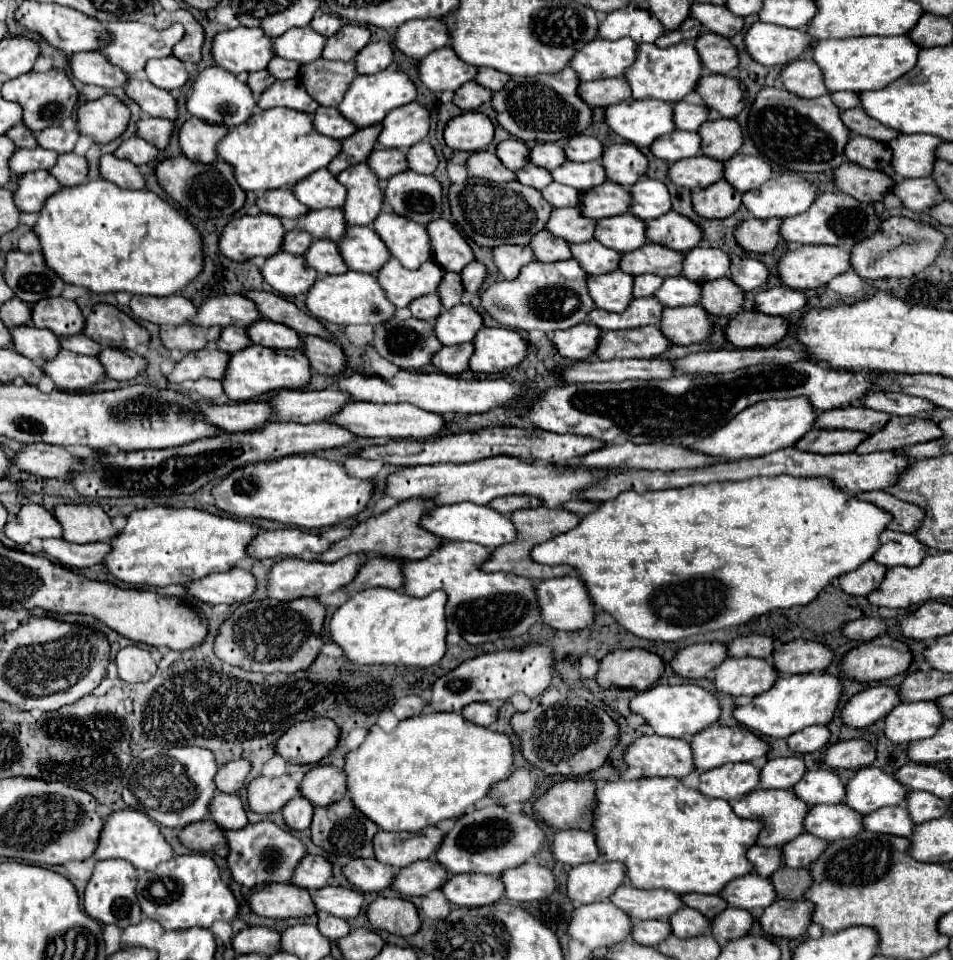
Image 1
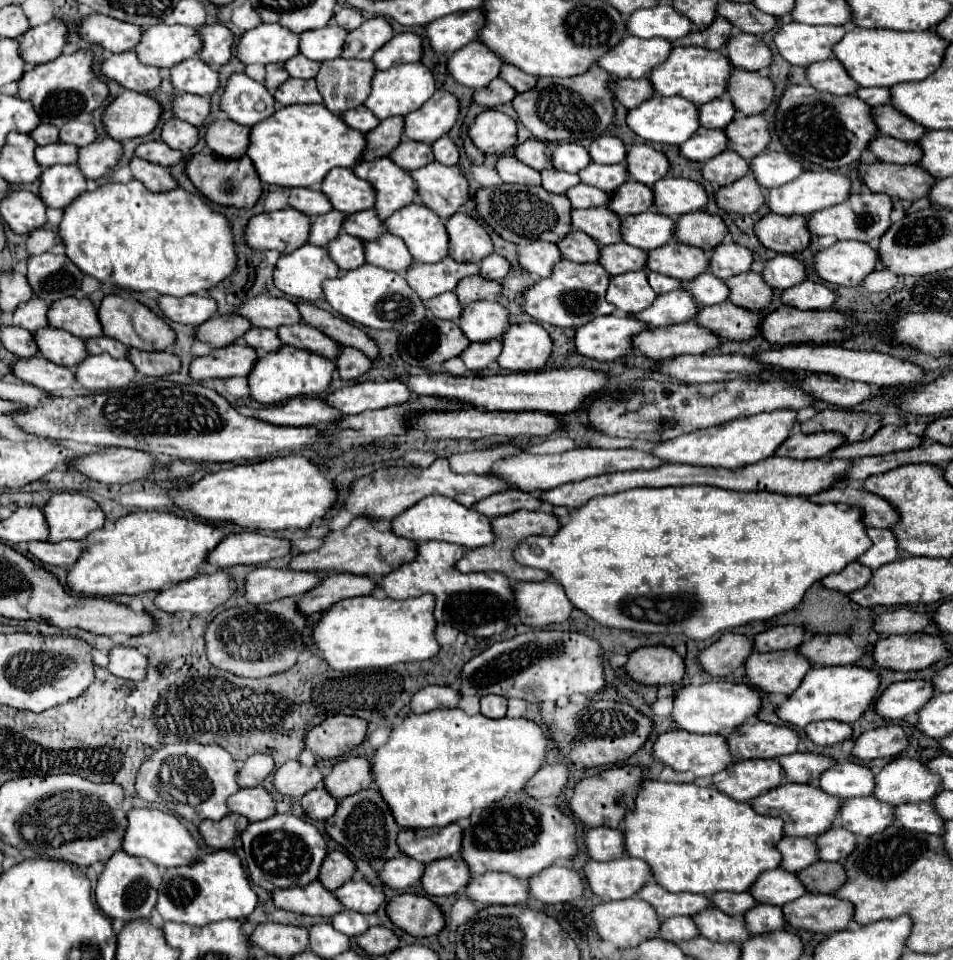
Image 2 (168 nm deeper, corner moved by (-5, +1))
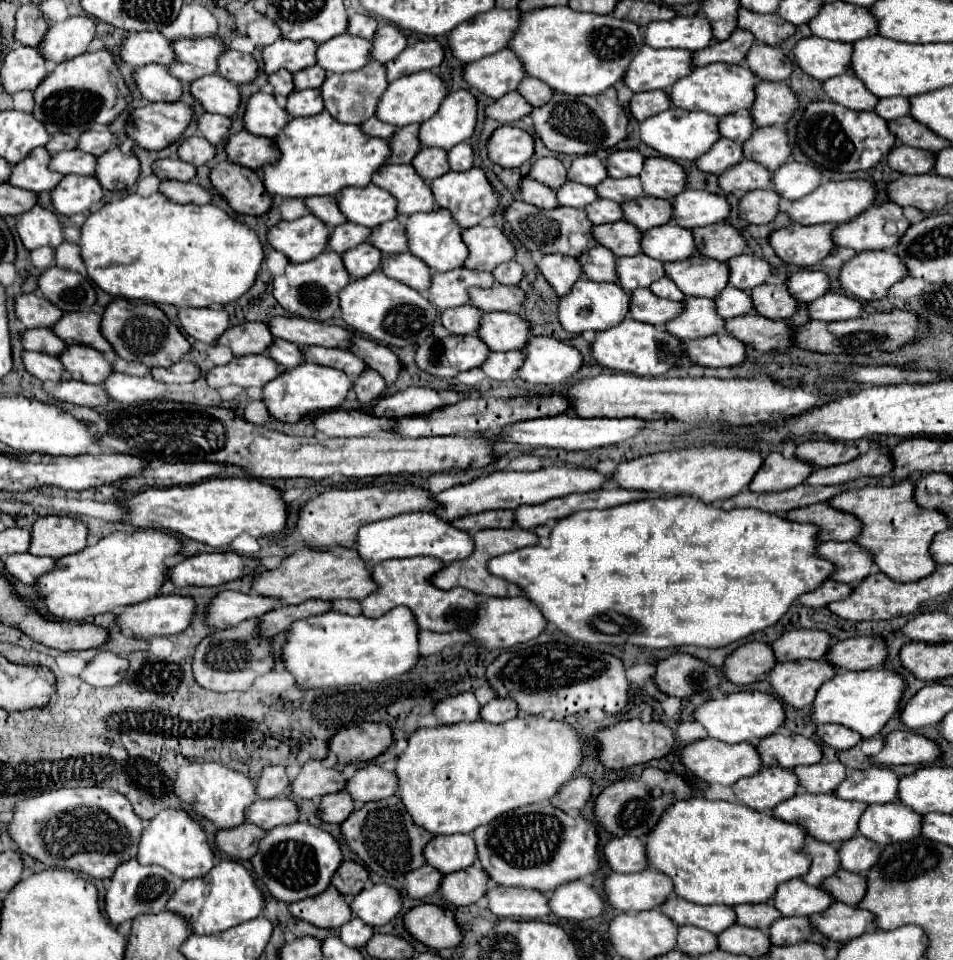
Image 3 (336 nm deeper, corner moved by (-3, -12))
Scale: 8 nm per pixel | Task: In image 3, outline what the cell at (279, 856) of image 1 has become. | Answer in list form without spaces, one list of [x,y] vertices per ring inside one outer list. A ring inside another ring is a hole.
[[[290,824],[278,826],[266,834],[260,842],[256,856],[252,856],[252,866],[260,882],[266,884],[270,894],[282,902],[298,902],[306,896],[316,896],[330,886],[334,872],[342,864],[340,842],[322,828],[312,824]],[[310,884],[310,888],[308,888]]]

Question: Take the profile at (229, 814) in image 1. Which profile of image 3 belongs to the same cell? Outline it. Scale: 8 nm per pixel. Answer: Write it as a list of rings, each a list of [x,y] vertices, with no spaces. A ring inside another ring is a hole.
[[[258,798],[254,806],[248,808],[246,822],[252,822],[264,830],[272,830],[276,826],[298,822],[298,814],[300,808],[290,798],[272,798],[272,800]]]

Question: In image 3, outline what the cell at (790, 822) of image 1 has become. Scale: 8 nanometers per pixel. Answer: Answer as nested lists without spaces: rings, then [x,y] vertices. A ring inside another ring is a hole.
[[[796,794],[786,802],[780,802],[772,812],[776,818],[786,820],[786,822],[794,822],[800,824],[808,830],[808,834],[816,840],[822,842],[842,842],[842,840],[850,840],[856,830],[858,830],[858,820],[862,816],[862,810],[866,810],[868,804],[858,804],[858,802],[846,802],[842,798],[838,798],[836,794]]]

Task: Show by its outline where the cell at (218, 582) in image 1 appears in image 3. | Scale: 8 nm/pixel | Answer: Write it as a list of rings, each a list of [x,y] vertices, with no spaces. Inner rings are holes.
[[[154,596],[144,602],[126,606],[116,624],[124,632],[132,632],[134,638],[148,640],[152,636],[180,634],[194,616],[194,602],[186,596]]]

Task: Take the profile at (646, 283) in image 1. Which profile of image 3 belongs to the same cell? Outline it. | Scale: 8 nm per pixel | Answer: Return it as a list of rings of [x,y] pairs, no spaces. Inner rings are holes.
[[[666,276],[660,278],[660,280],[656,280],[656,282],[650,286],[650,290],[652,290],[656,296],[668,298],[668,300],[684,300],[684,298],[686,298],[686,296],[682,294],[682,290],[680,290],[672,280],[668,280]]]

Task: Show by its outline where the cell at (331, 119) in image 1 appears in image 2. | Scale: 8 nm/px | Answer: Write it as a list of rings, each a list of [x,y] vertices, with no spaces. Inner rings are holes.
[[[364,105],[354,107],[354,109],[350,109],[350,111],[344,111],[340,117],[344,119],[344,123],[346,123],[348,127],[352,127],[352,129],[356,129],[356,131],[360,131],[360,133],[368,133],[368,131],[372,131],[372,129],[380,123]]]

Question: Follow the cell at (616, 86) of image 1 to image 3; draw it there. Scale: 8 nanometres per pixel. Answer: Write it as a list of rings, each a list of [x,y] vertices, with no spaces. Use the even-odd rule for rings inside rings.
[[[650,90],[650,92],[638,92],[630,100],[630,112],[638,122],[648,120],[654,114],[660,114],[664,110],[672,108],[670,96],[664,90]]]

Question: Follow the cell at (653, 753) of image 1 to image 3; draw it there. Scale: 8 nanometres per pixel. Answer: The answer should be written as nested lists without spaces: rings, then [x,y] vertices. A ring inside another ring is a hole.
[[[704,738],[686,746],[682,752],[682,762],[688,770],[692,770],[696,778],[704,780],[706,784],[722,784],[722,786],[732,786],[740,778],[754,776],[762,768],[762,758],[758,756],[758,750],[754,744],[748,744],[748,742],[728,744],[716,738]]]

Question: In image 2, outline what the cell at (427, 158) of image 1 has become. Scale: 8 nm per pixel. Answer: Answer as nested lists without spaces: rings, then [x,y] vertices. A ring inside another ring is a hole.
[[[448,137],[436,139],[432,143],[432,153],[434,153],[434,161],[438,161],[442,165],[456,165],[458,163],[458,147]]]

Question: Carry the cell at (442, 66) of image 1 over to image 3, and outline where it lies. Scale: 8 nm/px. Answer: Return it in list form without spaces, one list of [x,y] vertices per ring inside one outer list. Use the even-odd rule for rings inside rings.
[[[508,48],[478,62],[470,62],[464,68],[466,82],[490,98],[500,98],[516,90],[524,76],[526,72],[520,58]]]

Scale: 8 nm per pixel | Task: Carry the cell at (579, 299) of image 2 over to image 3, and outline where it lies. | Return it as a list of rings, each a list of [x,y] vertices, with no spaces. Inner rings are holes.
[[[578,280],[578,284],[574,284],[572,292],[564,298],[560,298],[560,306],[558,306],[558,318],[560,324],[574,334],[586,332],[586,330],[606,330],[612,326],[618,326],[630,312],[630,292],[622,290],[620,284],[616,282],[594,282],[594,280]]]

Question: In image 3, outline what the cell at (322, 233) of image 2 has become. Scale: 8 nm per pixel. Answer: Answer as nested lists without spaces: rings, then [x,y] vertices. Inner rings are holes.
[[[352,222],[340,224],[340,226],[334,228],[334,232],[332,232],[330,242],[328,242],[328,248],[334,250],[334,252],[338,252],[338,254],[344,254],[346,250],[356,248],[356,246],[368,242],[370,232],[372,232],[370,228],[358,226],[358,224],[352,224]]]

